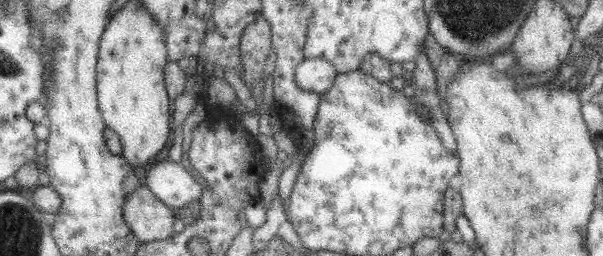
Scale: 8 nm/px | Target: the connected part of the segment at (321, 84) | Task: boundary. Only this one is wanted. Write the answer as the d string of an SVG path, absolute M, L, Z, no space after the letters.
M305 58L296 66L295 82L301 90L322 95L333 87L337 73L331 62L319 58Z

